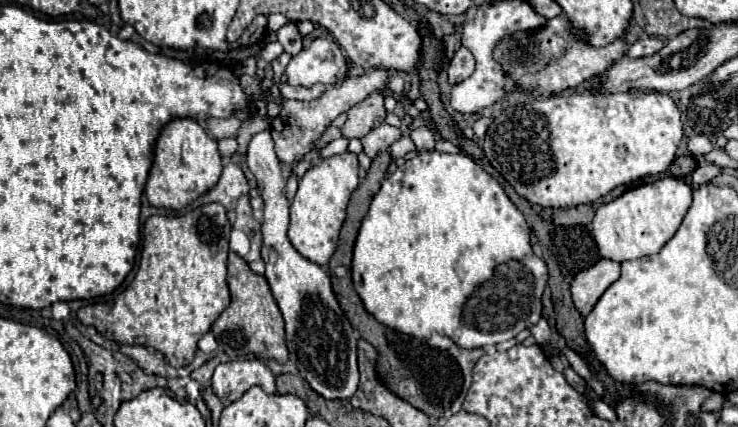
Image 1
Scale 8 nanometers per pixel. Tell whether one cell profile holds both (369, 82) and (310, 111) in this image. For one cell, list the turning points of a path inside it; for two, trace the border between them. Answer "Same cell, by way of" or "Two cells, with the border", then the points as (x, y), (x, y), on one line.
Same cell, by way of (339, 94)

